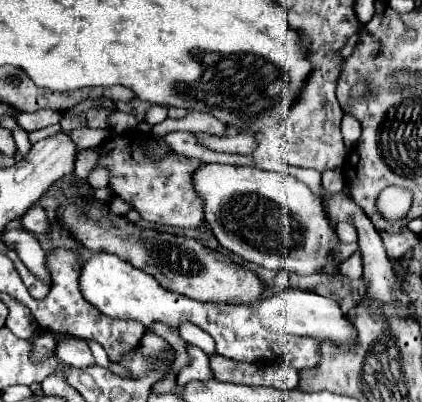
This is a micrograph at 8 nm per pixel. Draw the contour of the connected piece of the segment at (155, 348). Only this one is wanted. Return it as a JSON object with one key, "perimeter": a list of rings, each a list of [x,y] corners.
{"perimeter":[[[146,331],[144,337],[142,337],[142,341],[140,341],[140,351],[142,351],[146,357],[154,357],[154,359],[158,359],[160,353],[162,353],[166,347],[168,347],[168,343],[166,343],[162,337],[154,335],[152,331]]]}

